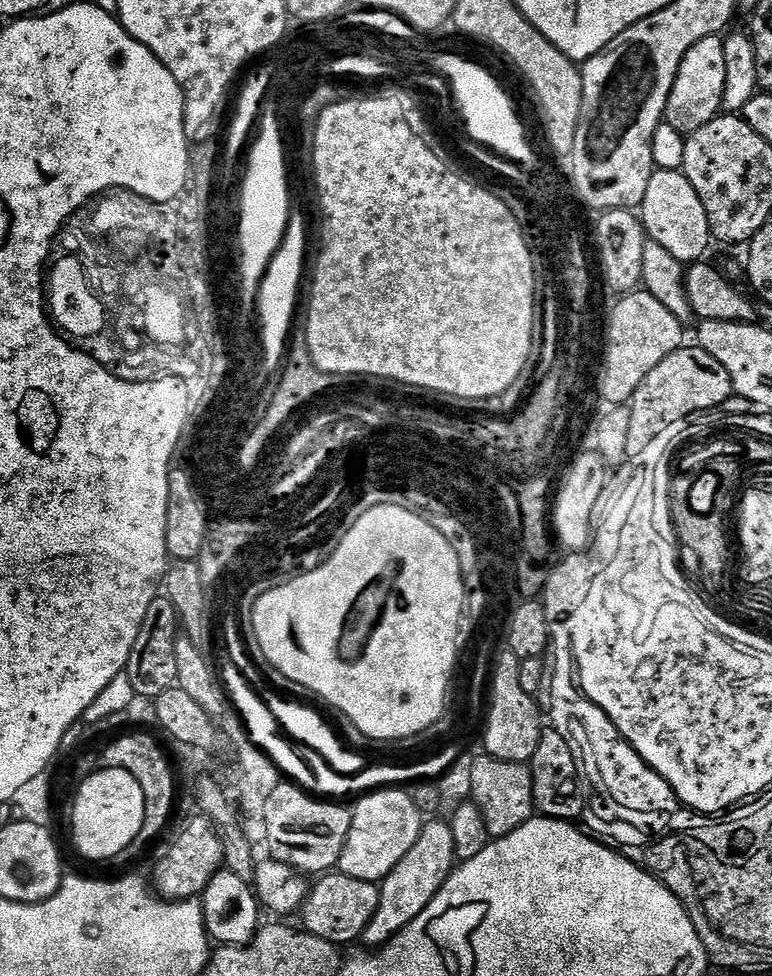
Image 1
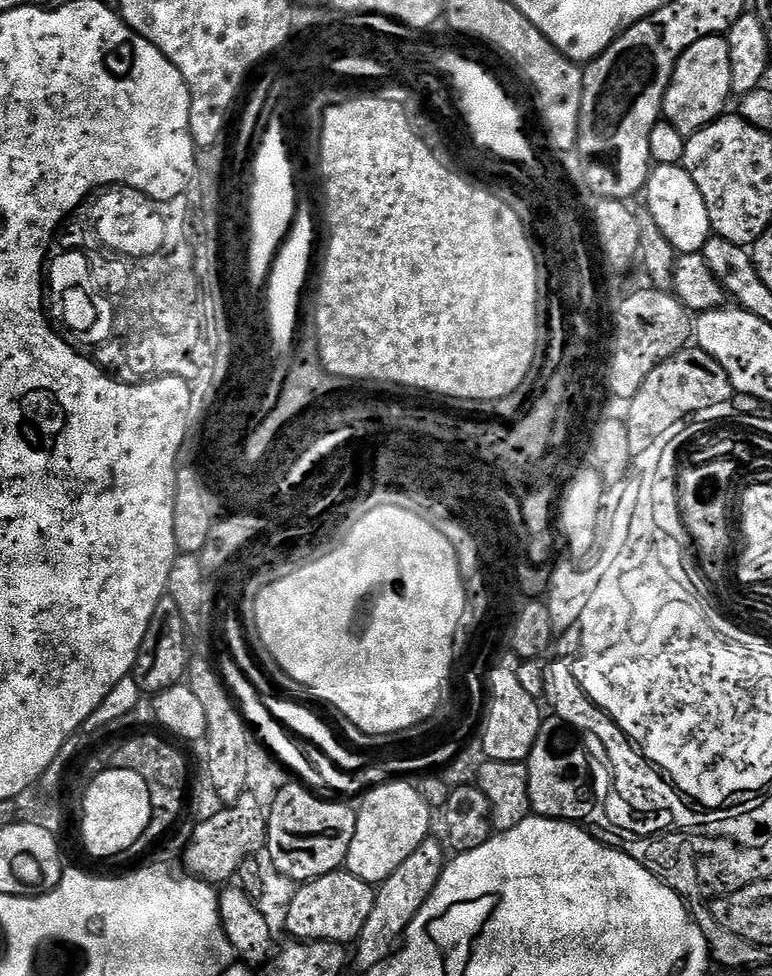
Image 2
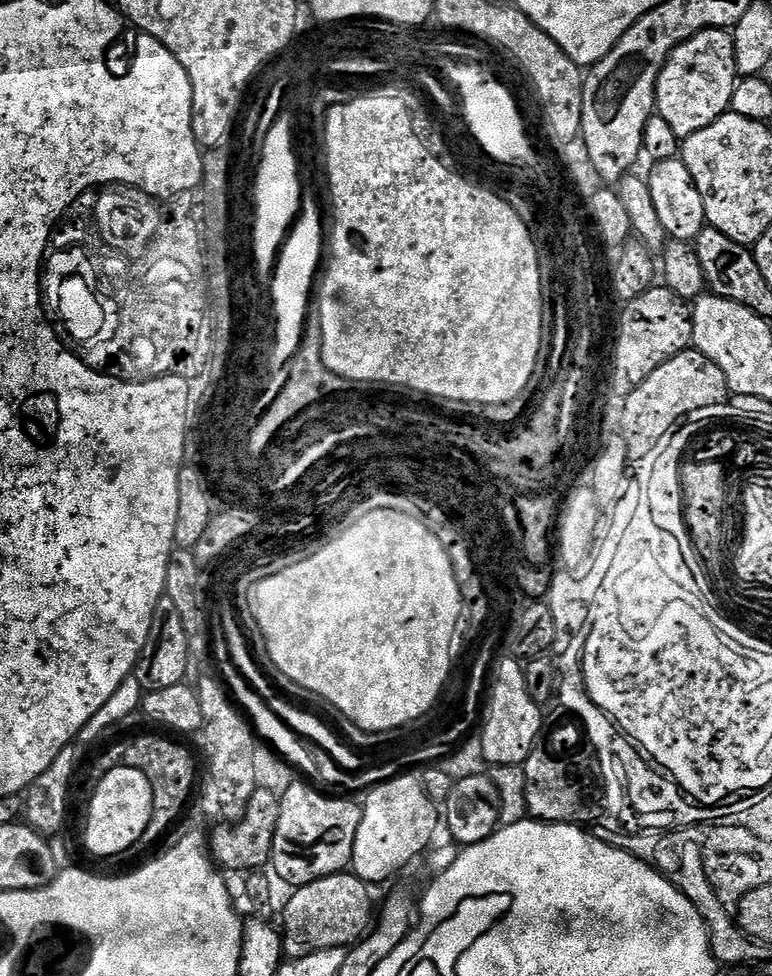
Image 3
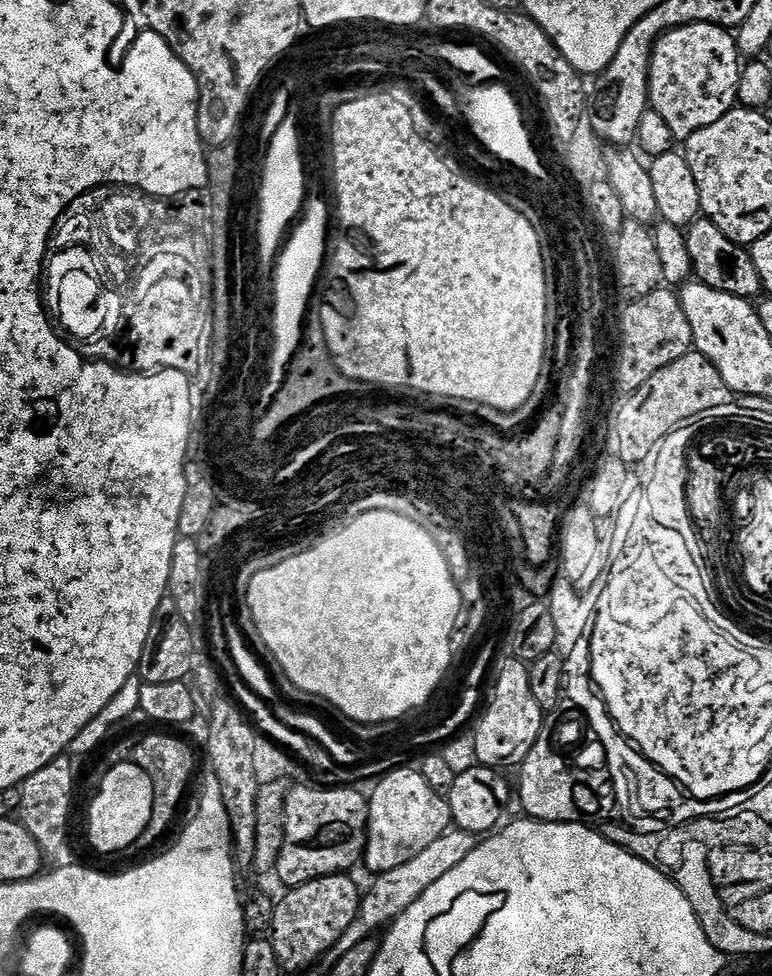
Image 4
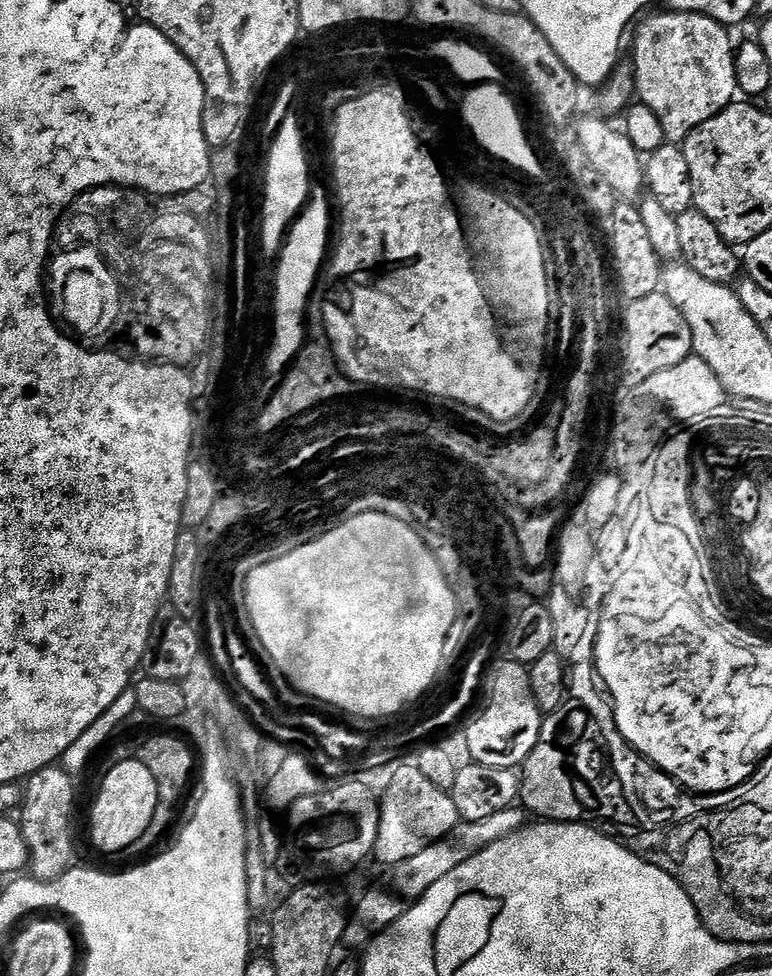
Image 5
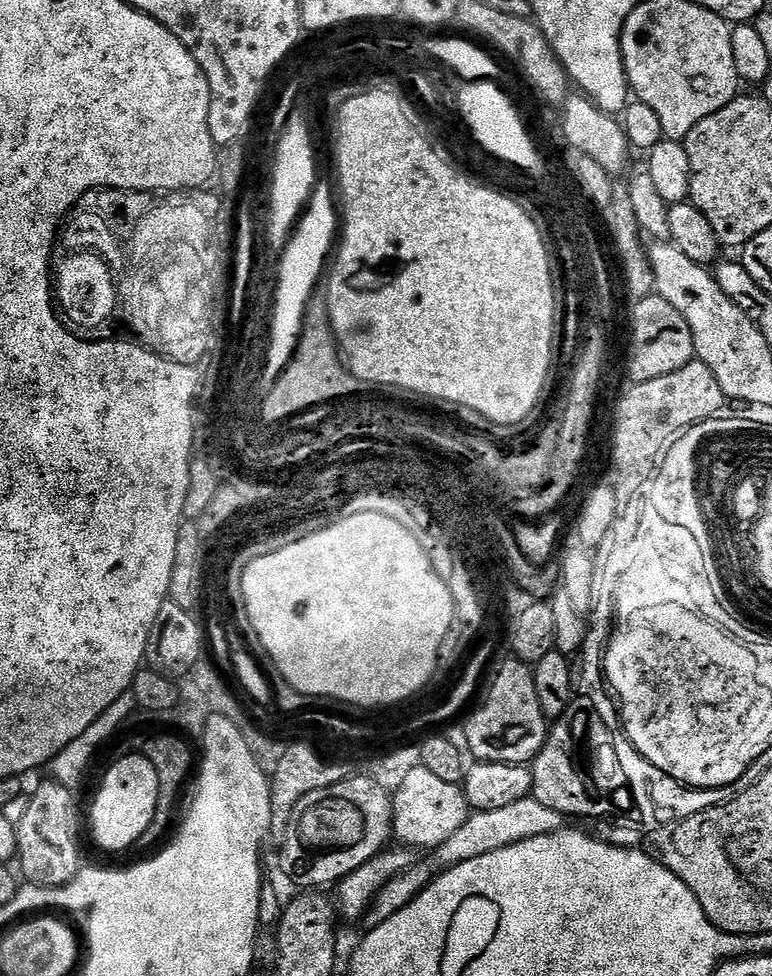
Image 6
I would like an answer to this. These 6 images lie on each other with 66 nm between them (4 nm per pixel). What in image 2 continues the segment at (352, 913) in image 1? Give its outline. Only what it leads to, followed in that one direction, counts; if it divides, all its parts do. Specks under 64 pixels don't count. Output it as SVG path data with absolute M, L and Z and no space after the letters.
M346 868L305 881L299 888L286 912L286 928L293 935L291 937L300 942L322 940L353 943L362 934L362 926L366 926L370 910L374 910L376 888L350 874Z

